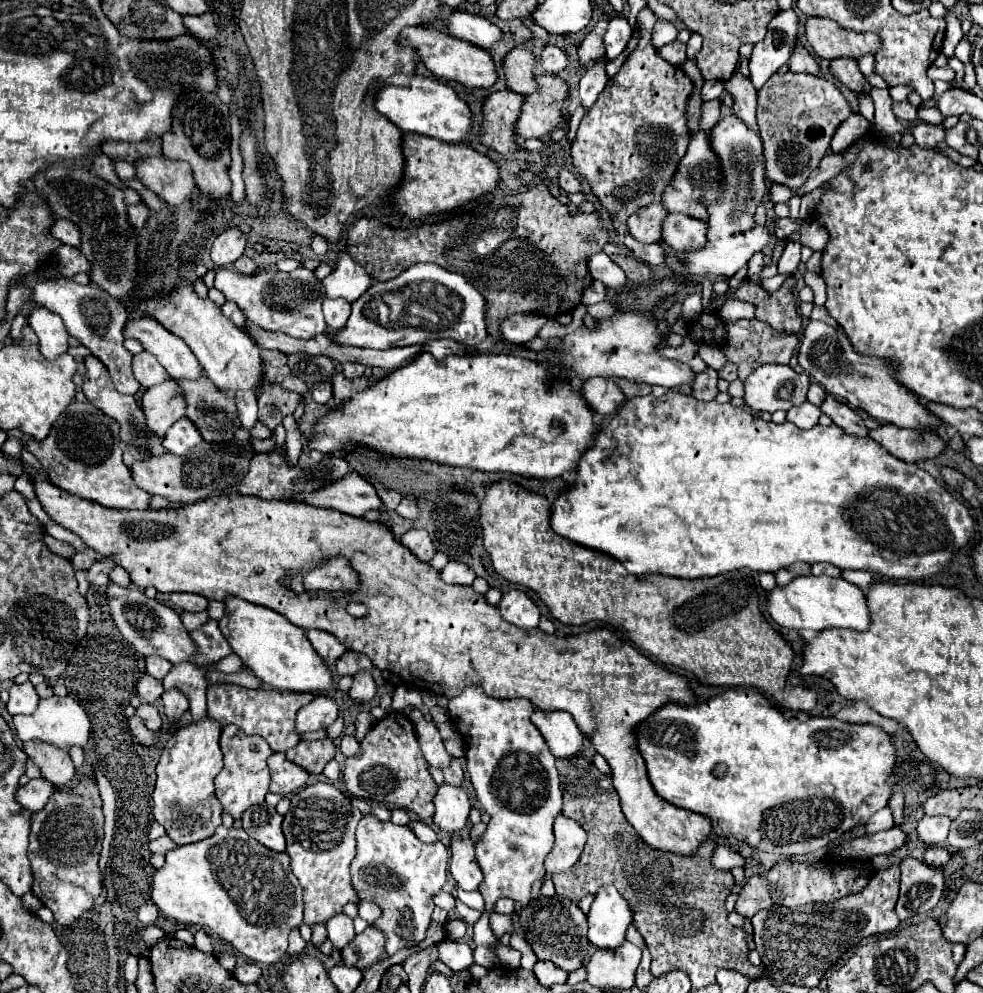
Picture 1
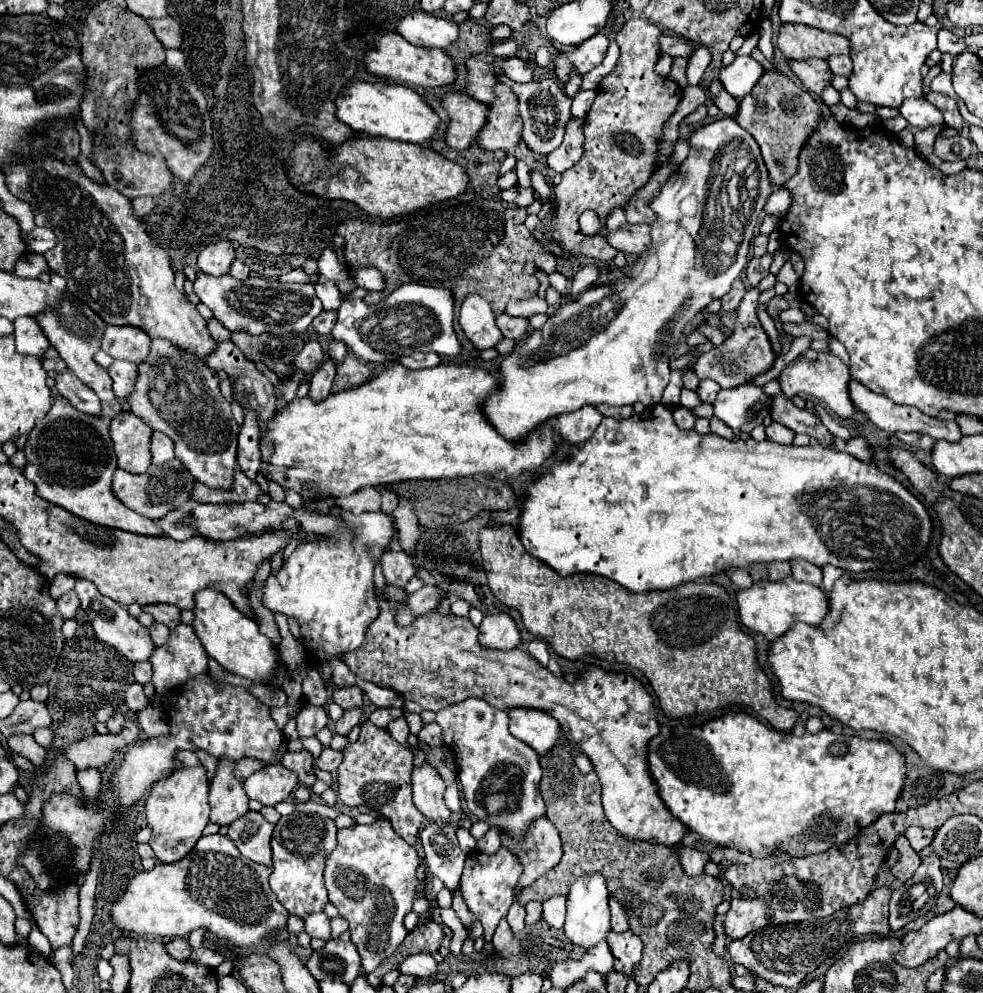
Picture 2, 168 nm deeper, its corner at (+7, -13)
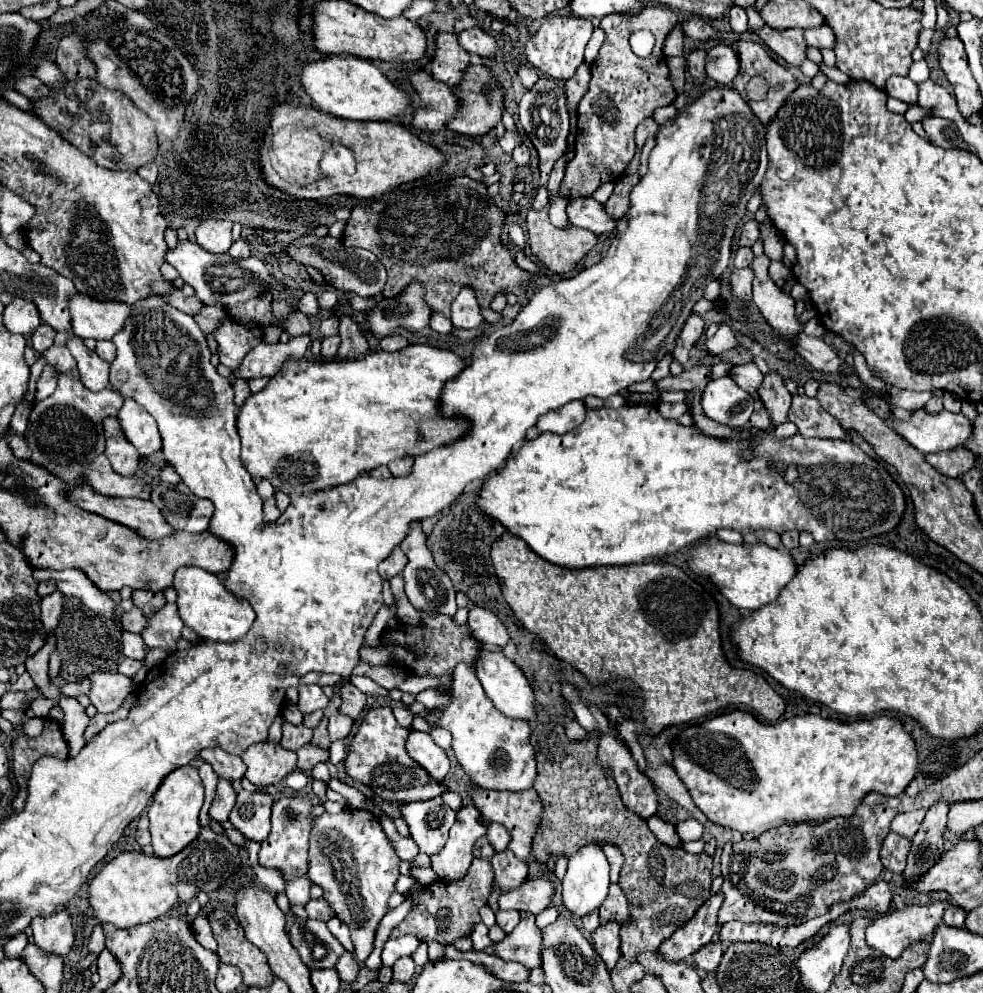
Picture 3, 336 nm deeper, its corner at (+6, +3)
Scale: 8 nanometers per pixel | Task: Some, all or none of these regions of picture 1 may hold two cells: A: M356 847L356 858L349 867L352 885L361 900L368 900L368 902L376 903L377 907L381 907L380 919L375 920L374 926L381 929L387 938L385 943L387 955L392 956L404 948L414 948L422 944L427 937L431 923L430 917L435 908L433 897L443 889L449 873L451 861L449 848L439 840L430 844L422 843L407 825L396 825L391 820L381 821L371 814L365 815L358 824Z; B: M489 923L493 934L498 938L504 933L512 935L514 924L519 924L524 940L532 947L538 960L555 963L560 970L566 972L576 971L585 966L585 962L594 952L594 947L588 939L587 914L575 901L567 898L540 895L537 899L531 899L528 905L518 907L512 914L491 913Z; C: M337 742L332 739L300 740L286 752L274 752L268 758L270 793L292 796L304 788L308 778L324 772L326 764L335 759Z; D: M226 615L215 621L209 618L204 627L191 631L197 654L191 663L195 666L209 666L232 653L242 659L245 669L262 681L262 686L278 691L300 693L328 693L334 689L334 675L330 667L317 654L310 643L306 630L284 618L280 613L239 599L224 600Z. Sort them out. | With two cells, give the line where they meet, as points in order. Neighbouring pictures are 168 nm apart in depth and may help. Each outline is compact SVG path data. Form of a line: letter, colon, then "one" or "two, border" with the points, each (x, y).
A: one
B: one
C: two, border (285, 752), (284, 754), (289, 759), (311, 773)
D: two, border (219, 621), (219, 629), (230, 643), (234, 652)

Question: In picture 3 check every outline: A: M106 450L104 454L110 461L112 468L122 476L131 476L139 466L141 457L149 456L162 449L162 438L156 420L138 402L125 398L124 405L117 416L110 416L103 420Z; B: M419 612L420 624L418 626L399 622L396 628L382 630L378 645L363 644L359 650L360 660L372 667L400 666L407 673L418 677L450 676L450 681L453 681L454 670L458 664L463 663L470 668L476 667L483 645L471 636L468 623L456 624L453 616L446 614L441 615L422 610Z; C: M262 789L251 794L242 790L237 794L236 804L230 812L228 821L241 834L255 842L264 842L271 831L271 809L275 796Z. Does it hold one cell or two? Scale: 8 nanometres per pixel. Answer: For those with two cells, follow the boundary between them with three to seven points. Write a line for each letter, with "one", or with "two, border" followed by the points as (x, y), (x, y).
A: two, border (117, 416), (125, 437), (141, 456)
B: one
C: one

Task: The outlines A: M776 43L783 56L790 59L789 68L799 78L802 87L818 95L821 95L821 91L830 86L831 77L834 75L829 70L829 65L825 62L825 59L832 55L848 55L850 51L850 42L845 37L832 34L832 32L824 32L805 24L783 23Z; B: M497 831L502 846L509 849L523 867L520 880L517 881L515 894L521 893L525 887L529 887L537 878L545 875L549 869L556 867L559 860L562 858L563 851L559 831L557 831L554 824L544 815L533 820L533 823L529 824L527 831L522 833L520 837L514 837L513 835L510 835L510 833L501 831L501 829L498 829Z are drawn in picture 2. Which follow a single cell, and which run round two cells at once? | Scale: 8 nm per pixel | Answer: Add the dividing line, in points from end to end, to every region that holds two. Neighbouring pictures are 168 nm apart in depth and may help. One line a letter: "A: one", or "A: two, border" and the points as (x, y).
A: two, border (790, 59), (807, 59), (824, 59)
B: one

